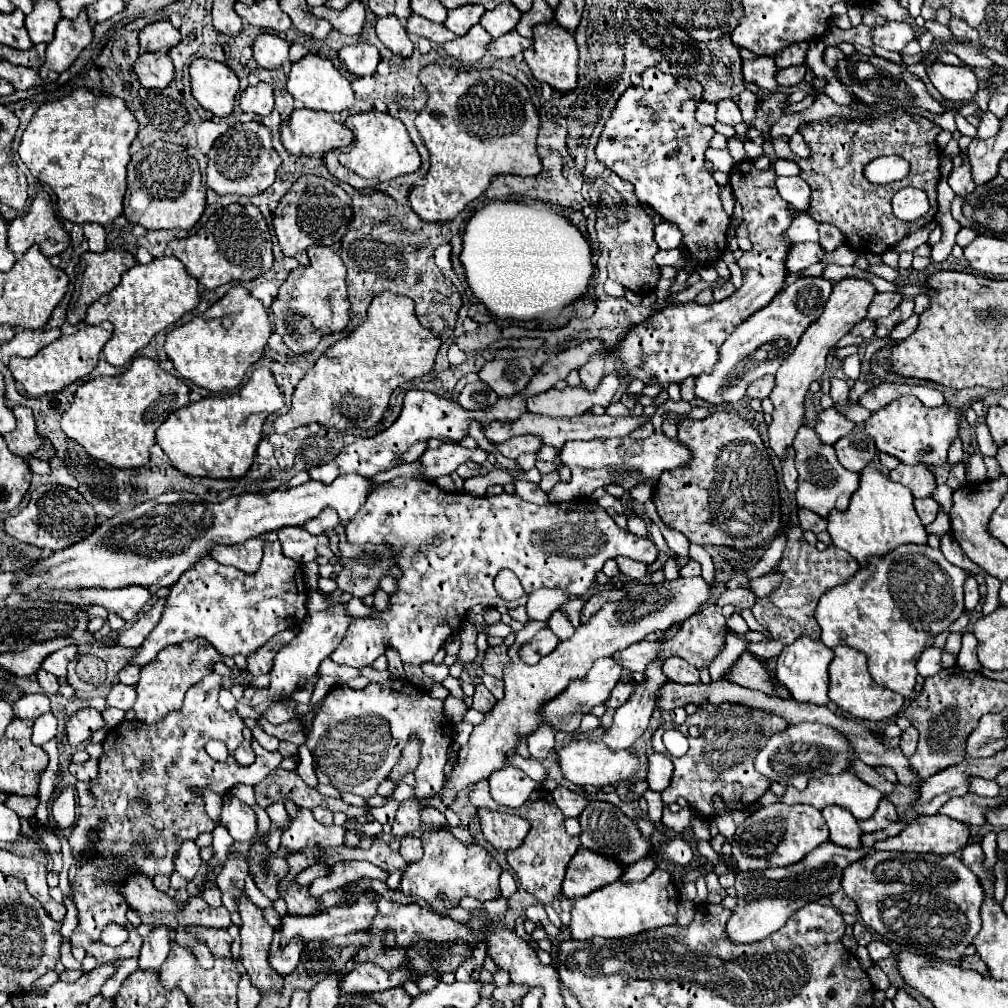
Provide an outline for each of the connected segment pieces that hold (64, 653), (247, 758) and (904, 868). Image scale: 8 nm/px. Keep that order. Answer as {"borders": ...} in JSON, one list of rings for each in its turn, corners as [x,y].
{"borders":[[[[75,647],[59,649],[59,651],[51,653],[51,655],[43,661],[41,667],[43,667],[47,673],[51,673],[51,675],[55,675],[55,677],[59,677],[59,679],[63,681],[65,675],[67,675],[67,663],[75,657],[75,653],[77,653]]],[[[244,727],[243,729],[243,743],[237,747],[235,751],[235,759],[239,765],[251,765],[255,761],[255,751],[251,747],[251,741],[253,741],[253,735],[250,729]]],[[[873,851],[843,871],[841,887],[857,903],[865,927],[879,933],[887,943],[901,951],[919,951],[919,955],[939,961],[959,961],[967,945],[981,931],[981,903],[985,899],[983,887],[979,877],[965,867],[957,855]]]]}

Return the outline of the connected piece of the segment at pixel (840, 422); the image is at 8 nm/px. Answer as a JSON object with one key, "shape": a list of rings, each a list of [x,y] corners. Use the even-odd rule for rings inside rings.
{"shape":[[[823,409],[817,417],[815,431],[823,443],[833,445],[837,439],[851,433],[853,427],[855,427],[855,423],[849,421],[847,417],[843,417],[841,413],[837,413],[835,409]]]}

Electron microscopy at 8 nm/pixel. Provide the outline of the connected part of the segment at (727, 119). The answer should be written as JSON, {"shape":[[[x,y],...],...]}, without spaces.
{"shape":[[[723,99],[717,103],[717,121],[727,123],[727,125],[737,125],[741,123],[741,111],[739,105],[733,99]]]}

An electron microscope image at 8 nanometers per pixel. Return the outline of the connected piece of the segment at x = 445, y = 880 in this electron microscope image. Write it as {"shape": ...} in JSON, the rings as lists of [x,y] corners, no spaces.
{"shape":[[[449,829],[425,831],[421,839],[425,849],[423,859],[407,865],[401,879],[401,891],[405,895],[419,895],[427,899],[437,913],[443,913],[445,909],[455,907],[457,901],[465,895],[475,897],[479,901],[497,899],[501,895],[499,891],[501,867],[483,847],[461,843],[459,839],[451,835]]]}

